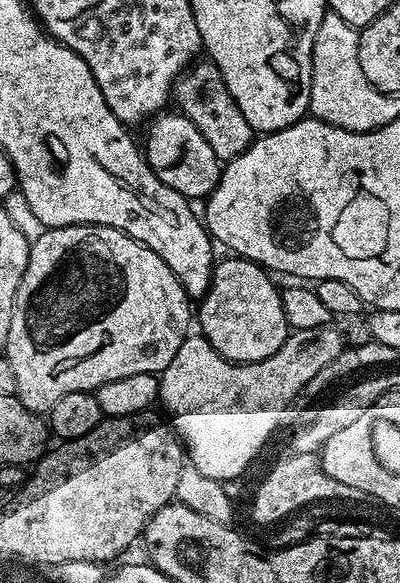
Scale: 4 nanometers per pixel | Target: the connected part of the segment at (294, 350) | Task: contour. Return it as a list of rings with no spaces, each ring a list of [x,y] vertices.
[[[336,326],[318,330],[295,330],[285,340],[284,345],[270,358],[257,360],[255,364],[237,364],[226,360],[210,346],[203,334],[189,334],[182,342],[174,362],[166,366],[160,376],[160,399],[166,411],[172,415],[170,421],[177,437],[182,441],[191,467],[197,468],[206,478],[229,482],[240,476],[252,464],[252,459],[264,448],[264,443],[272,436],[272,431],[280,424],[280,415],[287,404],[291,405],[301,390],[338,354],[343,352],[346,341]]]

